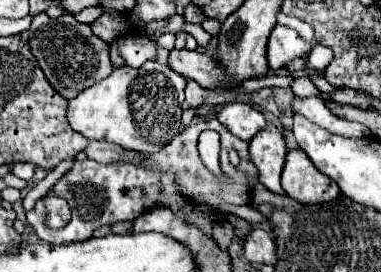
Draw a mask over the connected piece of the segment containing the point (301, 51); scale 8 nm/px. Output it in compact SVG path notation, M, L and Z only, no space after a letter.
M277 25L269 37L269 47L267 47L267 61L273 71L285 69L287 63L293 59L303 59L305 55L311 53L311 49L317 45L317 39L305 41L295 29Z

